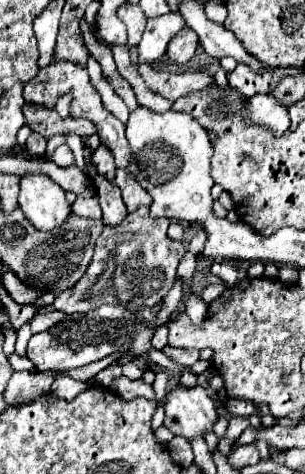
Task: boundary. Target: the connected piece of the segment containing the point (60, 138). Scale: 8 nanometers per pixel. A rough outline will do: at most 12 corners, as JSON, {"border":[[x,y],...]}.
{"border":[[58,133],[47,141],[49,145],[46,147],[44,158],[51,158],[55,149],[65,144],[67,135]]}

